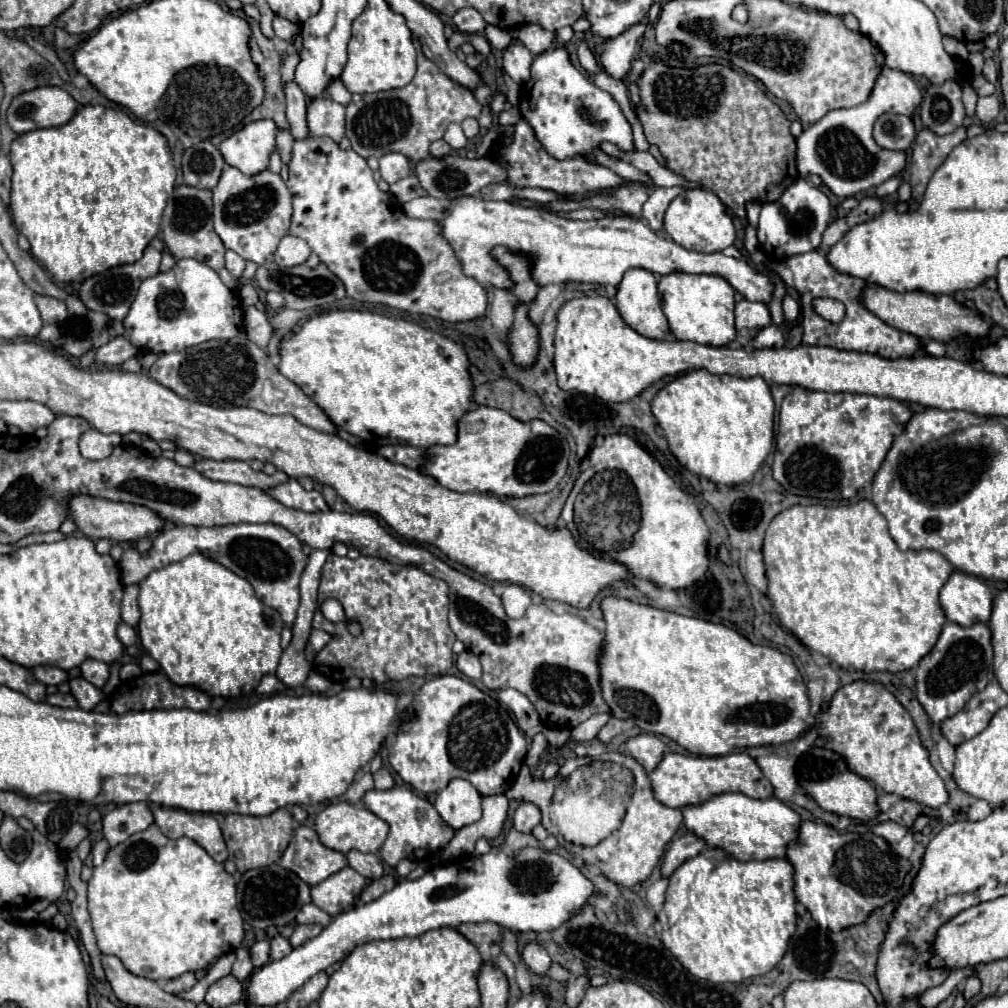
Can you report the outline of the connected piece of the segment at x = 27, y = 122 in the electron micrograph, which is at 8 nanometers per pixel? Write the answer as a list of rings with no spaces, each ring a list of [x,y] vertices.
[[[42,86],[16,96],[8,108],[8,124],[14,132],[24,134],[36,128],[62,126],[76,114],[78,102],[62,88]]]

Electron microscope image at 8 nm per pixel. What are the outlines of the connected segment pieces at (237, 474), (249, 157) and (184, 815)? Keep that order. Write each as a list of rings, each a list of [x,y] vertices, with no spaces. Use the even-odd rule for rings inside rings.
[[[196,460],[194,470],[200,472],[202,476],[210,478],[210,480],[234,482],[234,484],[242,484],[242,486],[254,486],[254,488],[260,488],[260,490],[278,486],[278,484],[288,480],[288,476],[280,470],[274,476],[268,476],[264,472],[252,470],[248,466],[248,462],[238,462],[238,460],[224,460],[224,462]]]
[[[268,118],[250,122],[242,130],[222,140],[220,152],[230,166],[246,174],[262,172],[262,168],[268,166],[270,154],[276,146],[276,130],[276,124]]]
[[[166,806],[154,808],[154,822],[160,826],[160,830],[168,838],[180,838],[188,836],[194,842],[198,842],[216,862],[226,862],[228,850],[220,832],[220,826],[214,816],[208,814],[196,814],[196,812],[184,812],[174,810]]]

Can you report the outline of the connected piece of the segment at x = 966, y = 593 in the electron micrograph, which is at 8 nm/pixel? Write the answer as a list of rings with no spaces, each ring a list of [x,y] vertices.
[[[954,570],[940,590],[940,606],[946,620],[960,626],[988,622],[994,594],[976,576]]]

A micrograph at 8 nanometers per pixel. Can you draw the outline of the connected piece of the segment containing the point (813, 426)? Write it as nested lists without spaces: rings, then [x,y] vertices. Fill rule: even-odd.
[[[794,388],[782,400],[780,422],[776,434],[776,452],[774,452],[774,480],[792,494],[826,498],[826,500],[850,500],[860,488],[872,482],[874,472],[878,472],[894,436],[902,432],[906,420],[912,412],[894,398],[876,398],[866,394],[828,394],[828,392],[806,392]]]

